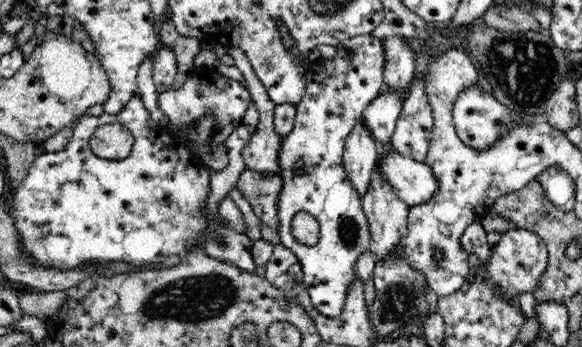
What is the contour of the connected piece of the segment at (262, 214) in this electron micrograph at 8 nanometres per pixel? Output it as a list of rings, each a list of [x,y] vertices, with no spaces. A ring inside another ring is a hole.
[[[244,168],[238,178],[237,188],[250,203],[257,218],[277,231],[278,195],[282,191],[282,178],[278,174],[262,176]]]

